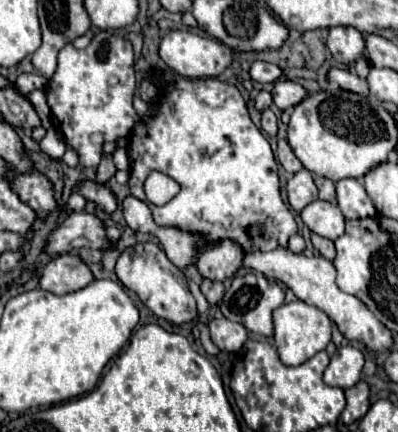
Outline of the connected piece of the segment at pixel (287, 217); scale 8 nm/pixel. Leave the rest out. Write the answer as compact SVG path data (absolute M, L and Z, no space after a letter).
M155 68L151 76L159 84L159 94L153 102L153 114L139 120L139 124L135 124L129 134L127 150L131 162L129 172L131 196L139 198L141 202L147 202L143 194L143 182L147 174L157 170L167 176L173 176L175 182L181 186L181 192L165 206L149 204L149 210L157 226L175 226L181 230L205 234L207 246L203 250L211 248L221 238L235 240L245 252L259 248L273 250L277 246L287 246L289 236L297 232L297 224L293 214L281 200L277 162L271 152L271 146L259 132L259 128L251 122L247 114L249 112L247 104L239 88L225 84L217 78L185 78L173 72L167 74L165 70L159 68Z

